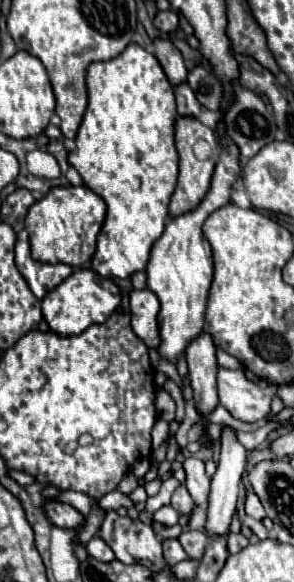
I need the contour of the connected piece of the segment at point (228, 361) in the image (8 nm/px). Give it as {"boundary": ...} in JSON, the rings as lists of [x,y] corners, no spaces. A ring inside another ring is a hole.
{"boundary":[[[217,350],[217,362],[219,362],[219,366],[229,368],[229,370],[239,370],[241,368],[241,362],[237,362],[237,358],[225,354],[223,350]]]}

